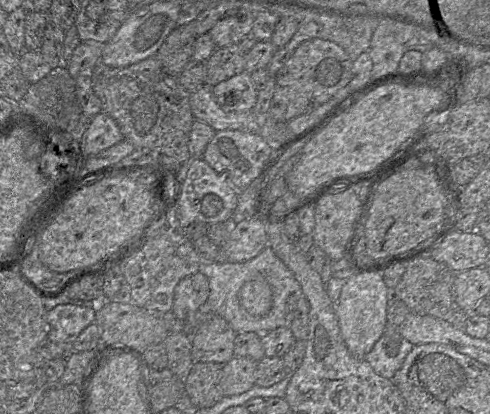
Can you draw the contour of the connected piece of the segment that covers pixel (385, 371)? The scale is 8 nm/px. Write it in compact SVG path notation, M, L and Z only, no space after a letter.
M381 337L375 343L372 350L365 356L365 360L377 374L388 379L393 379L414 346L414 344L403 338L398 353L395 356L390 356L387 353L386 340Z

